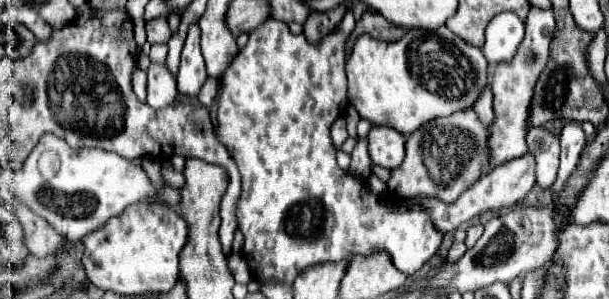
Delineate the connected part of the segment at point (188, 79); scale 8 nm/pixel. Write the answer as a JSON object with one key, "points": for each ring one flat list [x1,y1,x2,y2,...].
{"points":[[193,23,189,25,187,39,181,51,181,63,179,63,179,73,177,73,177,89,179,93,185,95,199,95,207,73,205,73,205,61,201,57,201,47,199,47,199,25]]}

